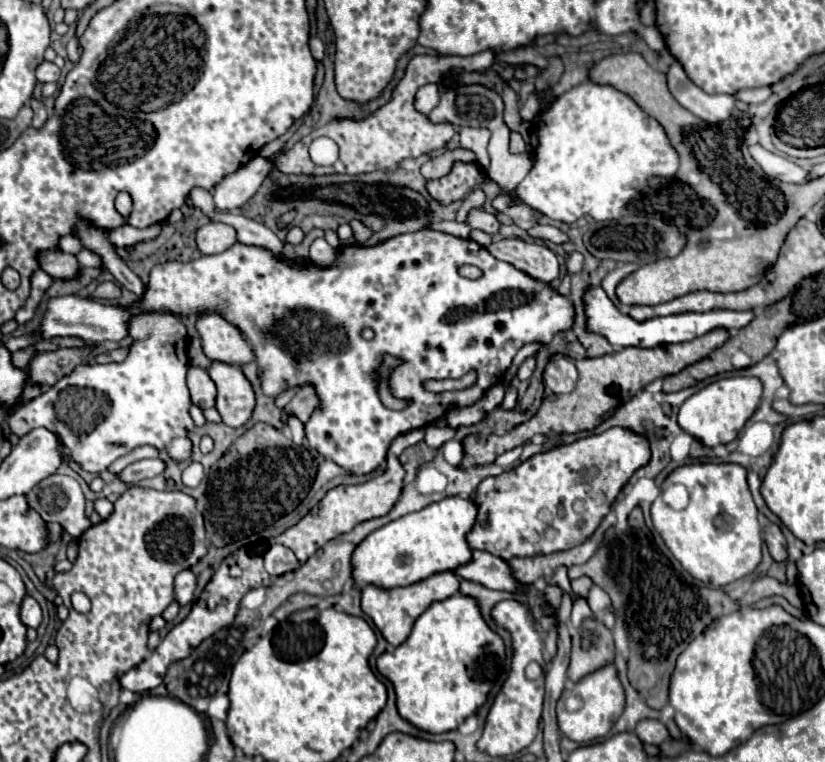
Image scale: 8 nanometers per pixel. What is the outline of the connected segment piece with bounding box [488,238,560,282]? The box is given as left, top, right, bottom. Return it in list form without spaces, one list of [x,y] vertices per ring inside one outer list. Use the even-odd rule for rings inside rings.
[[[508,238],[500,242],[492,242],[488,246],[488,252],[494,258],[510,262],[518,270],[542,282],[552,282],[560,274],[560,264],[556,254],[546,246],[540,246],[534,242]]]

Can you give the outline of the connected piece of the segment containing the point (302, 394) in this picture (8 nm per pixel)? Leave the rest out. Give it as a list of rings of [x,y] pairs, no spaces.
[[[312,384],[304,386],[290,402],[288,406],[282,410],[282,418],[286,420],[288,414],[296,414],[302,422],[308,422],[308,418],[312,416],[312,412],[318,408],[320,400],[316,396],[316,388],[312,388]]]

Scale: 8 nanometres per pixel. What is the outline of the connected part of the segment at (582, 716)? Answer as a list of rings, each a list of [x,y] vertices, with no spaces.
[[[606,664],[604,668],[584,676],[580,682],[576,682],[572,694],[582,698],[582,708],[576,712],[566,712],[564,706],[558,704],[560,732],[574,742],[592,742],[592,740],[604,738],[624,710],[624,688],[618,680],[614,664]]]

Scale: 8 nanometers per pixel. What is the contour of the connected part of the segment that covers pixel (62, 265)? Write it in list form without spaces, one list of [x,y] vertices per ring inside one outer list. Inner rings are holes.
[[[52,250],[52,252],[38,252],[36,260],[40,260],[40,268],[56,278],[72,278],[78,272],[78,262],[72,254]]]

